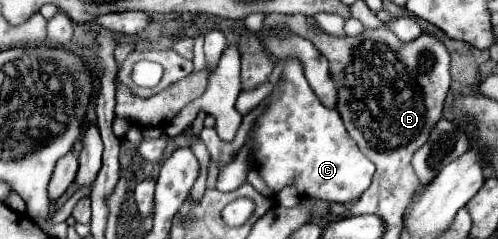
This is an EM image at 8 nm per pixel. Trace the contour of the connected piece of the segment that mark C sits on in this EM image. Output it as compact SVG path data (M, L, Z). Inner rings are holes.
M285 59L283 85L271 97L265 113L255 121L253 137L261 145L255 157L255 169L271 191L281 191L285 185L301 187L301 195L323 201L349 203L359 199L371 185L375 165L361 153L355 141L345 131L345 125L335 109L327 109L309 87L299 61Z

